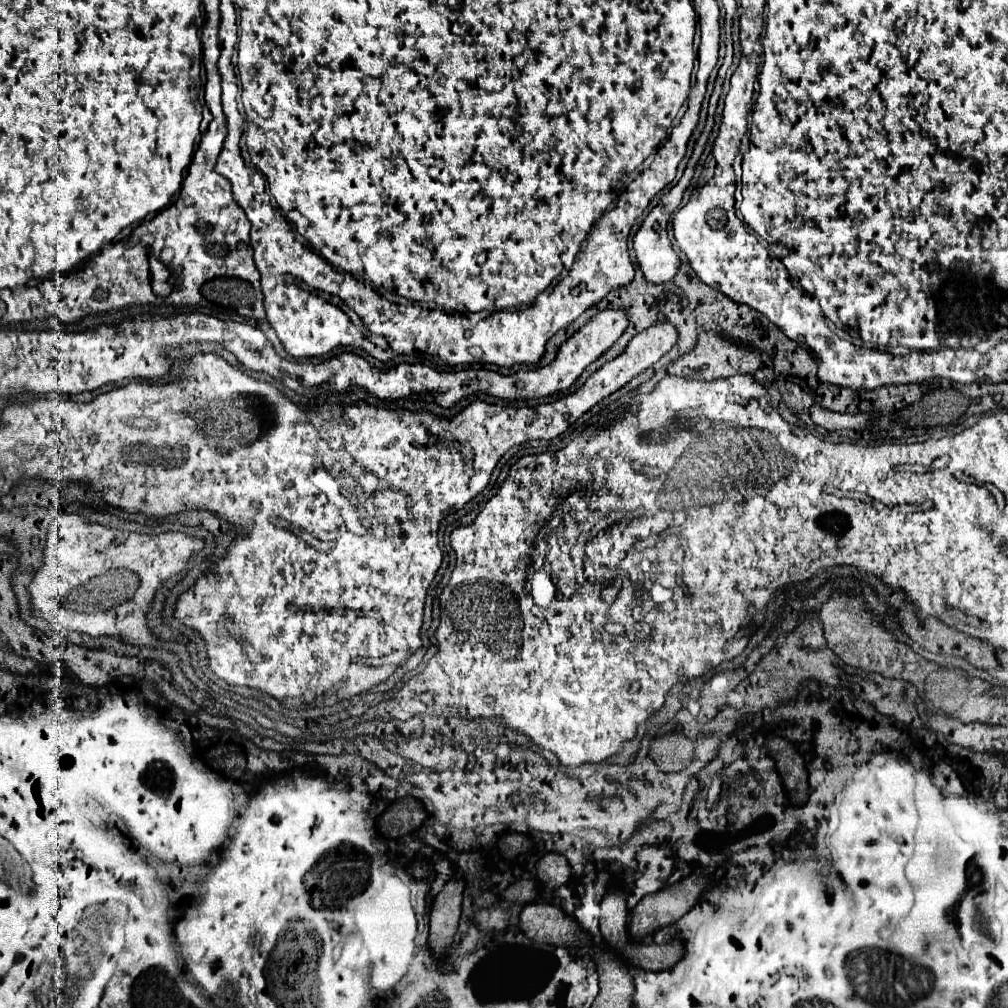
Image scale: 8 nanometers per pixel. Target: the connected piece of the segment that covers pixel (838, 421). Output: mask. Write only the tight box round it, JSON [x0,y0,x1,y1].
[809,404,869,432]

